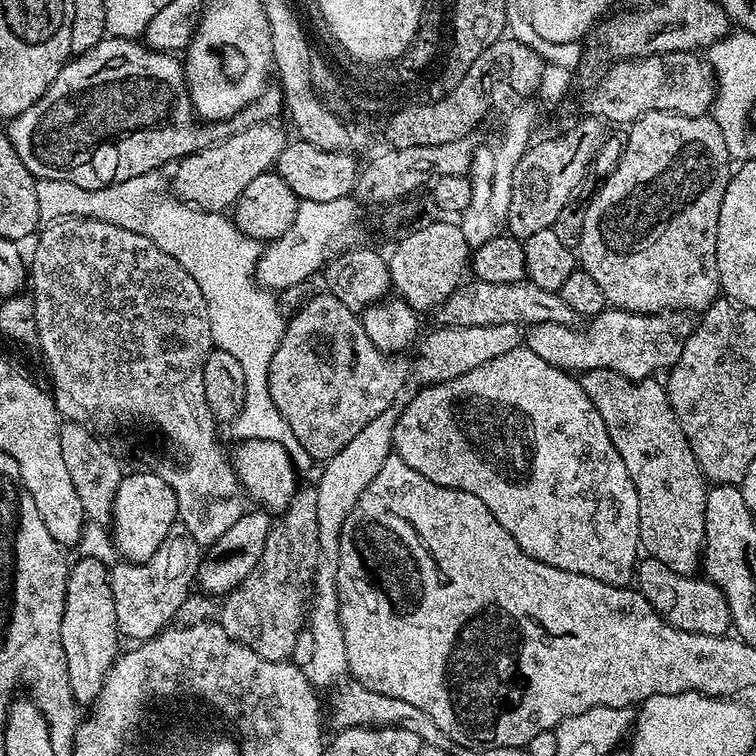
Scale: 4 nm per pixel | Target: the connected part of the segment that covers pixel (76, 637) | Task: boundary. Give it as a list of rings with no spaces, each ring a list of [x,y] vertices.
[[[84,556],[69,567],[62,614],[62,650],[66,650],[70,690],[77,705],[92,706],[100,699],[108,672],[121,651],[120,643],[109,565],[92,556]]]

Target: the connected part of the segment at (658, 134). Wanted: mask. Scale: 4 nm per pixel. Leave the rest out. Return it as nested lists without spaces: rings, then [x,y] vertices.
[[[648,112],[645,116],[640,116],[633,120],[627,129],[628,141],[625,139],[622,144],[622,151],[619,153],[618,159],[615,161],[612,173],[608,176],[608,181],[601,186],[596,192],[596,197],[588,204],[588,209],[583,209],[584,221],[582,222],[582,234],[580,235],[580,246],[578,249],[578,264],[583,271],[590,274],[590,278],[594,278],[594,282],[598,282],[598,287],[602,289],[602,294],[606,294],[609,305],[614,308],[621,308],[623,312],[686,312],[689,314],[703,313],[705,308],[709,308],[711,304],[721,295],[720,275],[718,274],[718,258],[716,257],[716,247],[718,246],[718,214],[722,210],[722,198],[726,194],[726,186],[734,171],[734,161],[726,150],[726,138],[722,138],[722,130],[718,126],[718,122],[712,119],[711,115],[703,116],[679,116],[676,112]]]

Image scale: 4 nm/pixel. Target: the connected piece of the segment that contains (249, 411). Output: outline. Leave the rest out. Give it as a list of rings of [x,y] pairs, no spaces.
[[[156,169],[136,178],[127,179],[126,182],[112,184],[98,190],[86,190],[85,187],[75,186],[74,183],[62,182],[60,179],[37,180],[38,212],[41,223],[49,224],[55,220],[68,219],[71,216],[90,217],[92,220],[110,222],[131,232],[148,236],[163,253],[168,253],[197,283],[202,296],[206,300],[206,312],[210,321],[212,343],[215,347],[226,350],[228,354],[242,362],[242,372],[246,377],[246,402],[242,410],[231,421],[235,439],[262,440],[278,442],[290,454],[293,463],[299,471],[304,472],[314,461],[306,453],[298,438],[287,425],[286,420],[278,414],[270,398],[268,378],[270,361],[281,342],[284,333],[286,316],[279,306],[279,299],[267,288],[261,287],[256,281],[257,262],[265,250],[263,241],[250,238],[238,230],[235,221],[225,213],[204,212],[190,204],[181,201],[171,191],[171,181],[164,172]]]

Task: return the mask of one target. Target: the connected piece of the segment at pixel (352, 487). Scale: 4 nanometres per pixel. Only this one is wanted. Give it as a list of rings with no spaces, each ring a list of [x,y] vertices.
[[[389,410],[378,414],[374,422],[368,423],[357,437],[344,446],[334,458],[323,461],[320,481],[314,484],[318,498],[318,566],[310,574],[310,611],[306,616],[306,629],[314,638],[314,654],[306,667],[308,678],[313,688],[323,690],[339,685],[349,675],[346,658],[346,638],[342,638],[340,621],[340,599],[338,598],[338,554],[340,553],[340,535],[350,510],[362,498],[362,490],[374,482],[378,470],[386,463],[386,458],[393,455],[392,439],[397,413]]]

